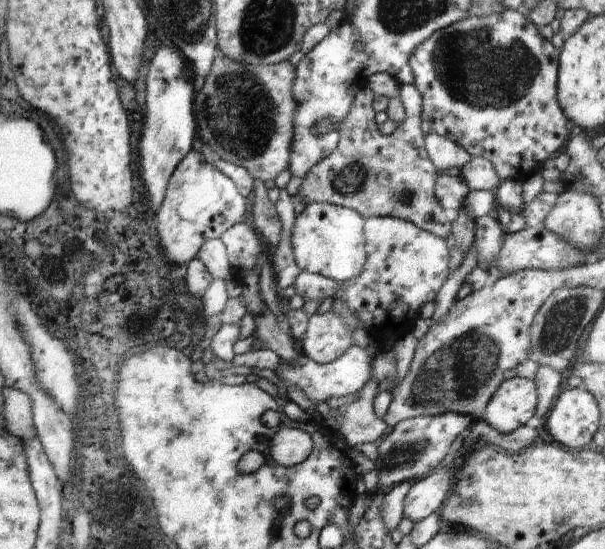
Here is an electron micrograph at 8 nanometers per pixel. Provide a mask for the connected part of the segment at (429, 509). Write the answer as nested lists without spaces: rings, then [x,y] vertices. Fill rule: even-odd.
[[[453,467],[441,468],[423,479],[416,480],[409,488],[403,505],[403,515],[417,523],[437,512],[451,489]]]

